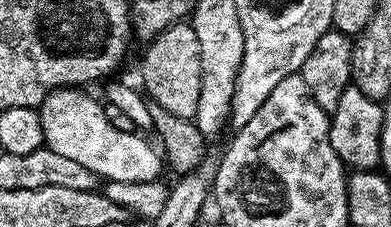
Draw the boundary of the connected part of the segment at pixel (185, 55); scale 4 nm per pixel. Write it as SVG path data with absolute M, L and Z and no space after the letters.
M191 22L173 23L165 31L156 34L156 38L147 44L144 56L140 59L140 79L144 82L143 90L152 103L162 105L166 113L174 113L174 117L195 120L198 113L198 93L202 93L202 61L198 49L198 37L194 33Z

